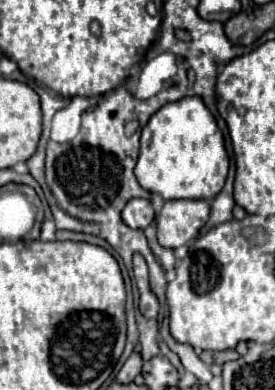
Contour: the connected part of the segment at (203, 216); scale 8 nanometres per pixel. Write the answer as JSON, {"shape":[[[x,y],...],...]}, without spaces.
{"shape":[[[167,200],[157,214],[157,238],[165,248],[179,248],[199,234],[209,220],[207,200]]]}

